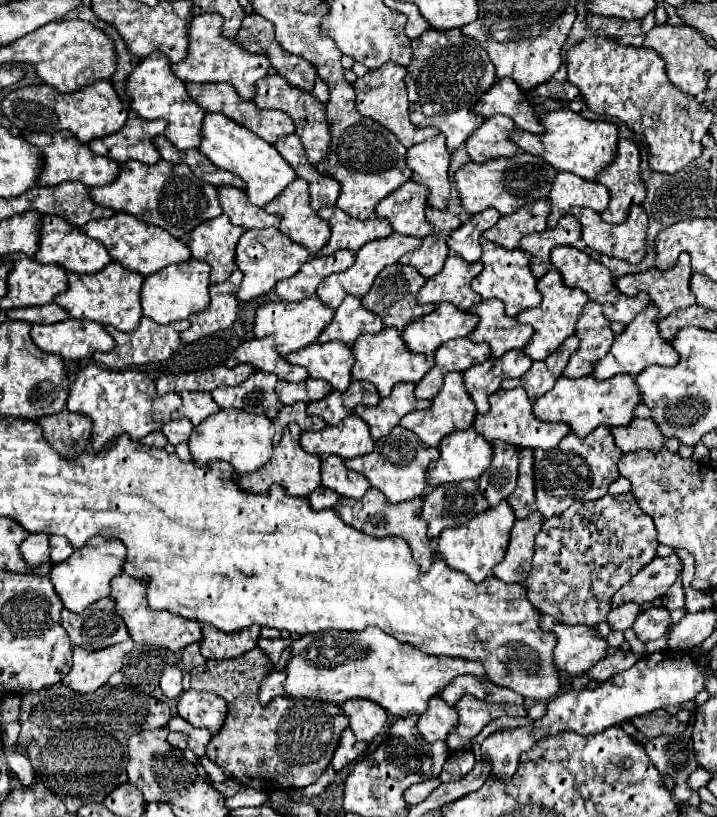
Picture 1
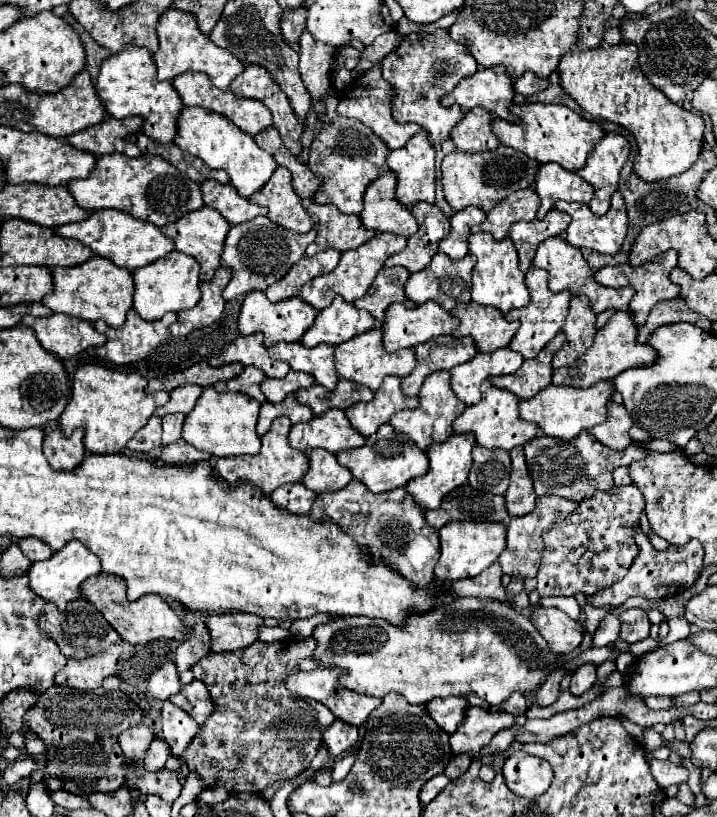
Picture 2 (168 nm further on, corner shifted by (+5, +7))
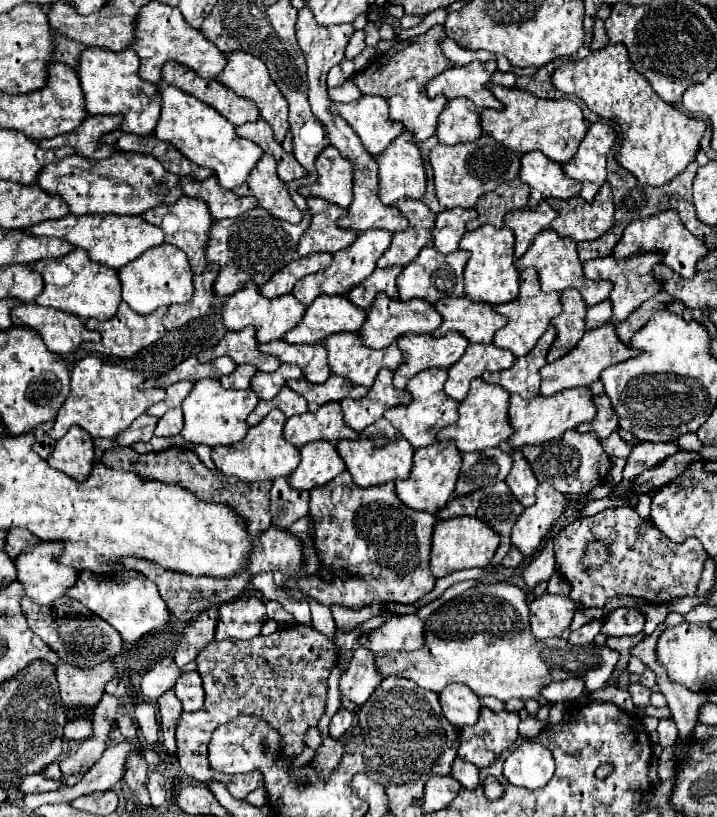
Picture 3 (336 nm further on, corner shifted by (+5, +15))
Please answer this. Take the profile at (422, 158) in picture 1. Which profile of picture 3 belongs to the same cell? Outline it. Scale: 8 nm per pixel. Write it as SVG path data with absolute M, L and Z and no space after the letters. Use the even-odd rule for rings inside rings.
M403 131L383 153L377 157L379 163L379 197L385 205L395 205L401 197L421 199L427 189L427 175L419 147L413 141L413 133Z

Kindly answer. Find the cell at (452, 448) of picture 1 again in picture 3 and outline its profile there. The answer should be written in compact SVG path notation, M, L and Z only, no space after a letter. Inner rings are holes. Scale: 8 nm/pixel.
M435 441L433 445L415 451L415 463L413 463L411 477L405 481L401 481L401 479L395 481L397 497L415 511L429 511L435 515L451 499L455 483L457 483L457 473L461 473L459 449L453 445L453 441L447 441L447 443Z

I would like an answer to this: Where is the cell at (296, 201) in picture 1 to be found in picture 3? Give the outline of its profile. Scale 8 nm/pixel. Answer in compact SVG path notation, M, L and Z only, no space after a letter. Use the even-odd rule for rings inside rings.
M267 153L251 171L245 185L237 187L235 193L253 195L263 209L289 223L299 223L303 217L301 211L295 207L287 185L277 177L277 161L273 161L273 157L269 157Z

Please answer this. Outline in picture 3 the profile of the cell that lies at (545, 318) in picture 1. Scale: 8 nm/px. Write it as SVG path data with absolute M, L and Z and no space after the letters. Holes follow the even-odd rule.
M523 269L521 271L521 289L515 301L511 303L503 303L503 305L495 305L495 311L503 313L509 317L509 323L499 329L493 337L493 345L503 347L513 351L515 357L523 357L525 353L529 353L533 349L533 345L539 341L541 333L545 333L545 329L551 325L551 319L561 313L561 299L559 293L543 293L541 285L537 281L537 269Z

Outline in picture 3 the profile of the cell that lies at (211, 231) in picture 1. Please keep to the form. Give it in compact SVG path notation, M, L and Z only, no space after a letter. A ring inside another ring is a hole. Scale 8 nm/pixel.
M181 197L175 205L155 207L143 213L143 217L149 223L161 225L167 213L179 217L179 229L173 237L165 237L165 243L175 245L187 253L195 275L203 273L207 267L205 247L209 243L209 229L213 225L213 217L209 217L209 207L205 205L205 201L197 201L195 197Z

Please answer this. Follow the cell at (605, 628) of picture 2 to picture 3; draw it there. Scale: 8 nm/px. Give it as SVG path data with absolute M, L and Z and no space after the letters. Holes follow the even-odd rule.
M593 619L593 621L585 623L581 629L571 631L569 641L571 641L573 645L587 645L587 643L591 643L593 637L601 631L601 625L603 625L603 619Z

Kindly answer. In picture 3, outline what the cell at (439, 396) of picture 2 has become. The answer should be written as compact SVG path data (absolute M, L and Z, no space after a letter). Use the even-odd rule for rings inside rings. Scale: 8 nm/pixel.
M427 369L427 371L421 371L417 377L413 377L409 383L407 383L407 389L409 393L413 395L413 401L409 405L399 405L399 407L393 407L393 409L387 409L385 411L385 419L389 423L395 425L395 429L415 447L427 447L435 441L437 433L447 427L447 425L453 425L457 423L457 407L459 403L453 401L445 391L443 391L443 385L447 381L447 371L445 369Z

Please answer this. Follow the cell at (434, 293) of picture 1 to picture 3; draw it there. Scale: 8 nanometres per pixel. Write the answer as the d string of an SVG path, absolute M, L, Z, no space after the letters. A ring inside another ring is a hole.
M435 247L421 249L417 259L411 261L407 267L403 267L403 271L401 271L399 279L397 279L401 301L421 297L421 299L427 299L429 303L437 303L439 299L449 297L449 295L453 295L453 297L465 295L463 269L467 265L467 259L469 259L469 253L465 253L463 249L457 249L455 253L449 253L449 255L443 255Z

